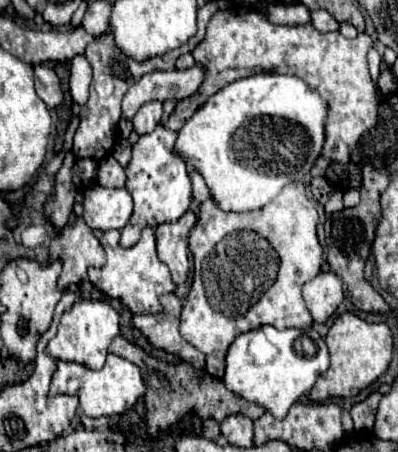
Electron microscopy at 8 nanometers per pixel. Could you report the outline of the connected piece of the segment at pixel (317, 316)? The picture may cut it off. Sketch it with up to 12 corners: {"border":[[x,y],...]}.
{"border":[[332,271],[308,281],[302,295],[312,319],[326,323],[342,303]]}

